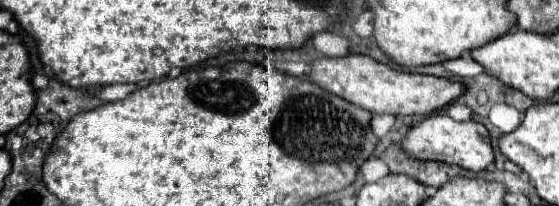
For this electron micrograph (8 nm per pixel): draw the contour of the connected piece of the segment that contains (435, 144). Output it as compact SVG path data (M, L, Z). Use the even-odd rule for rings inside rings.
M430 115L424 121L416 123L408 133L402 143L404 151L416 159L422 161L442 161L450 165L458 165L466 171L478 173L484 171L490 163L494 163L494 149L490 143L490 133L482 123L468 121L468 123L458 123L450 119L448 115Z

